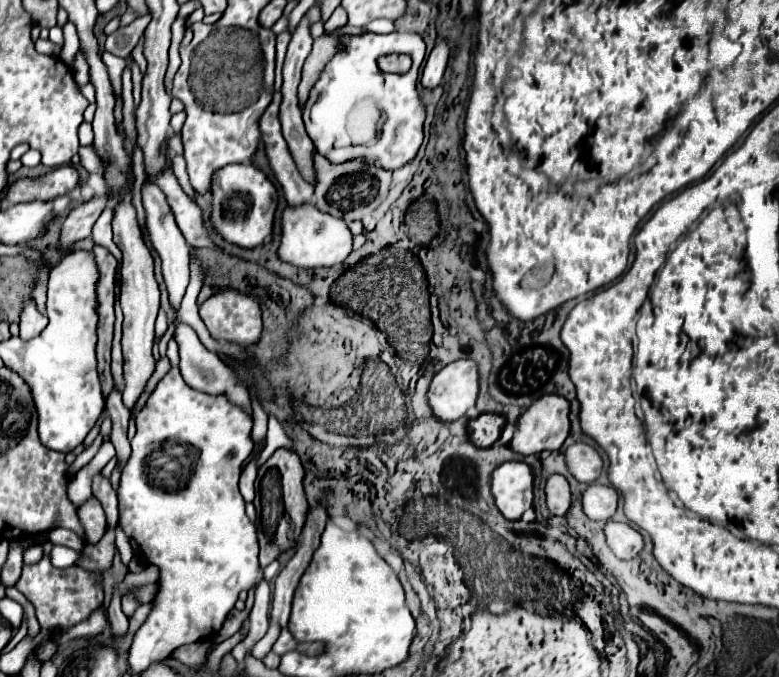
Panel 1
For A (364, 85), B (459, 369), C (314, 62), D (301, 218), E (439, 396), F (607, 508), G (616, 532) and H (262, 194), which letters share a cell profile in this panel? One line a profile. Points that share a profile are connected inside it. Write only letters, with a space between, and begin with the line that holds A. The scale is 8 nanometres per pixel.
A
B E
C
D
F
G
H

